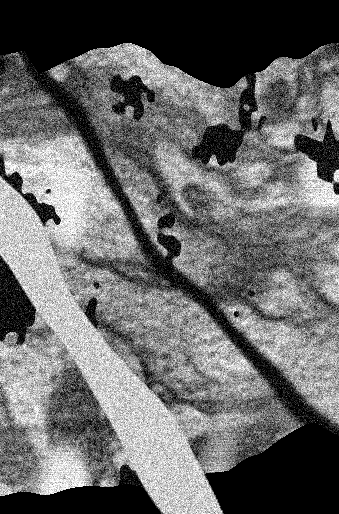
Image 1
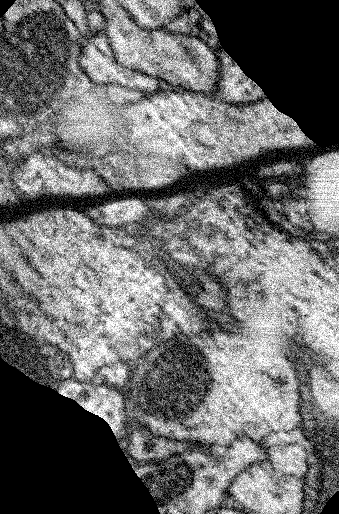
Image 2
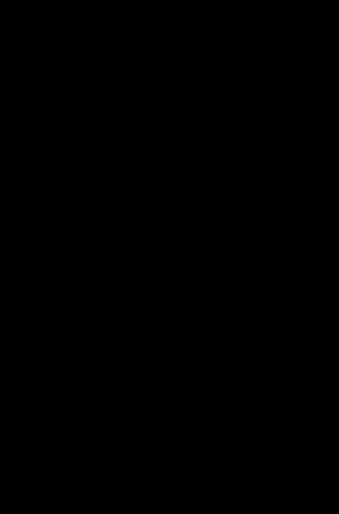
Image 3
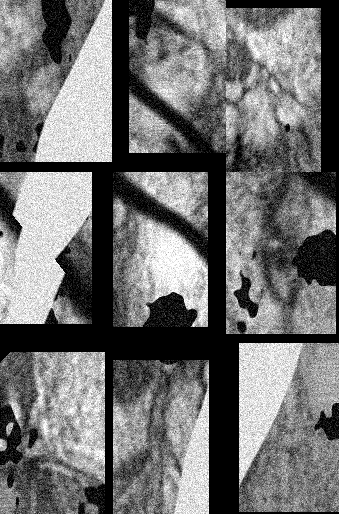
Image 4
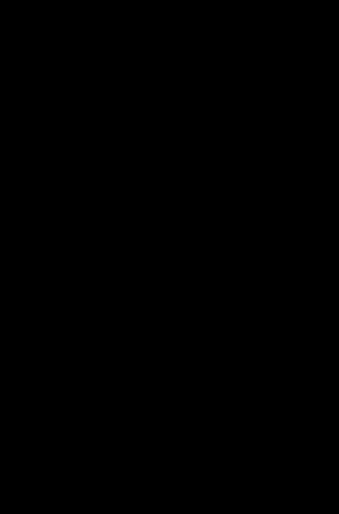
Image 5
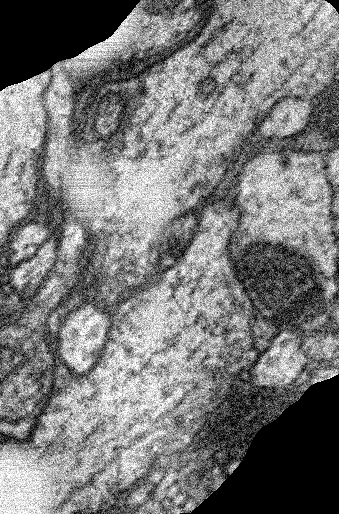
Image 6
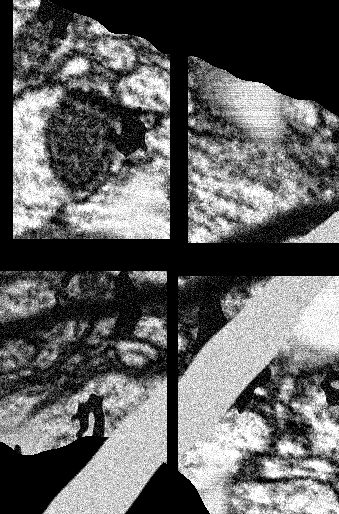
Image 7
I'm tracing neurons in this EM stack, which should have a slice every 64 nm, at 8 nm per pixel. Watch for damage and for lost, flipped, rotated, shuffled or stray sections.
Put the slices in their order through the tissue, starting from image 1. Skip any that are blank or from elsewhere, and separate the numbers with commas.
1, 4, 6, 7, 2

